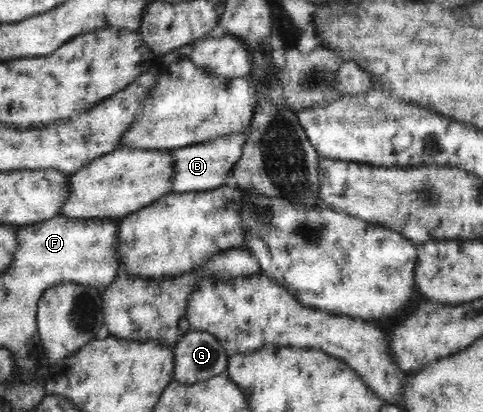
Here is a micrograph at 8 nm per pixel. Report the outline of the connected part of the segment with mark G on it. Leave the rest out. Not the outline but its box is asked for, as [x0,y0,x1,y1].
[174,330,229,384]

